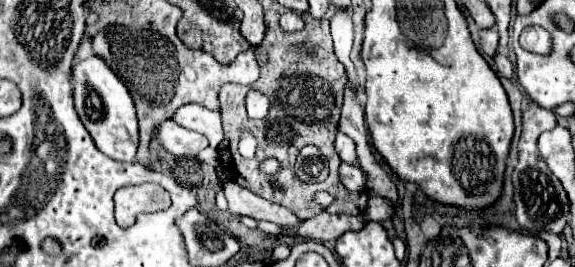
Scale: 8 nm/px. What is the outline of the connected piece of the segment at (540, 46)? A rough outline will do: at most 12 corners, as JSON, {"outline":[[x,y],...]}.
{"outline":[[538,27],[520,35],[520,45],[534,53],[550,51],[550,35]]}

